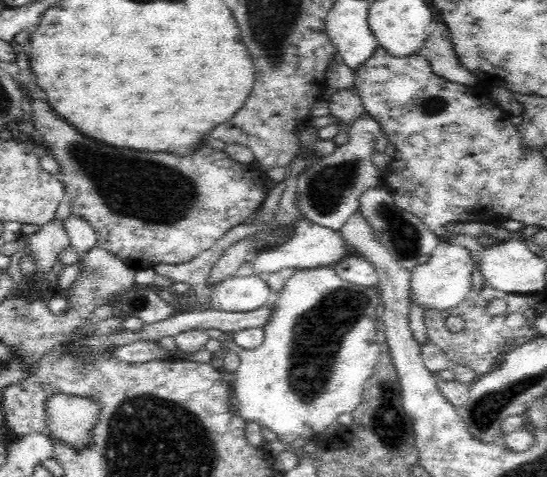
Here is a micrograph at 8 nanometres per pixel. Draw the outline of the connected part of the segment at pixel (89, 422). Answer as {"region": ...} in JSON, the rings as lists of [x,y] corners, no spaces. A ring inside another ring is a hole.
{"region":[[[60,393],[46,402],[51,437],[61,439],[75,448],[90,443],[90,436],[101,411],[95,399]]]}

